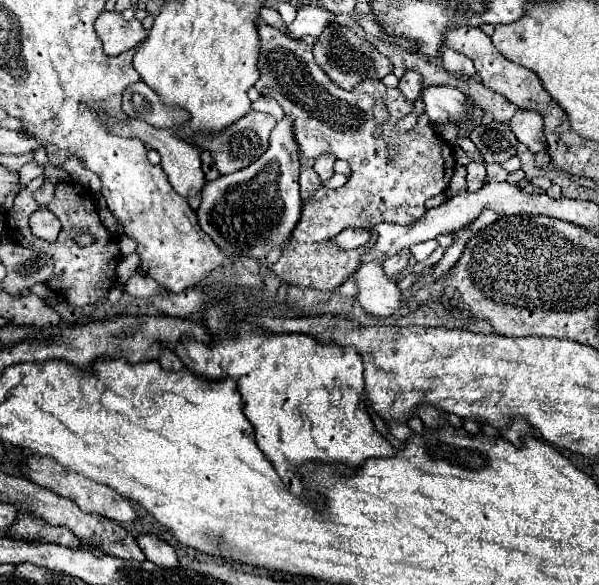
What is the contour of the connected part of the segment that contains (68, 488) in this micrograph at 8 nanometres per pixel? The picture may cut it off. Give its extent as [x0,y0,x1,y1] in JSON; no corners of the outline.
[19,455,139,523]

